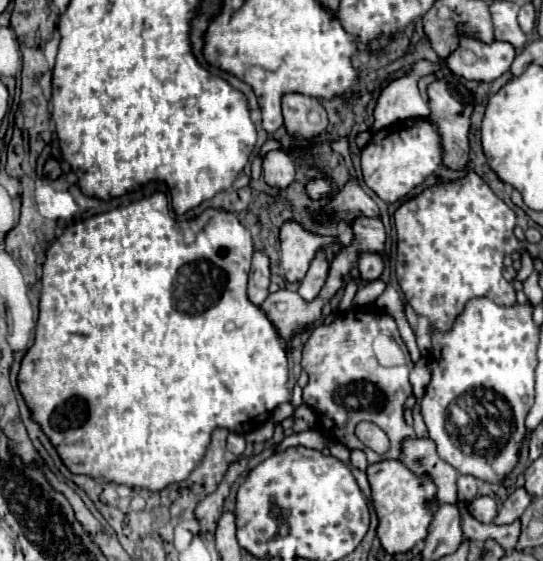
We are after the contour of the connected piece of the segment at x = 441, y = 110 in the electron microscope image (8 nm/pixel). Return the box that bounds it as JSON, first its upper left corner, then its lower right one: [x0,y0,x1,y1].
[428,80,472,170]

